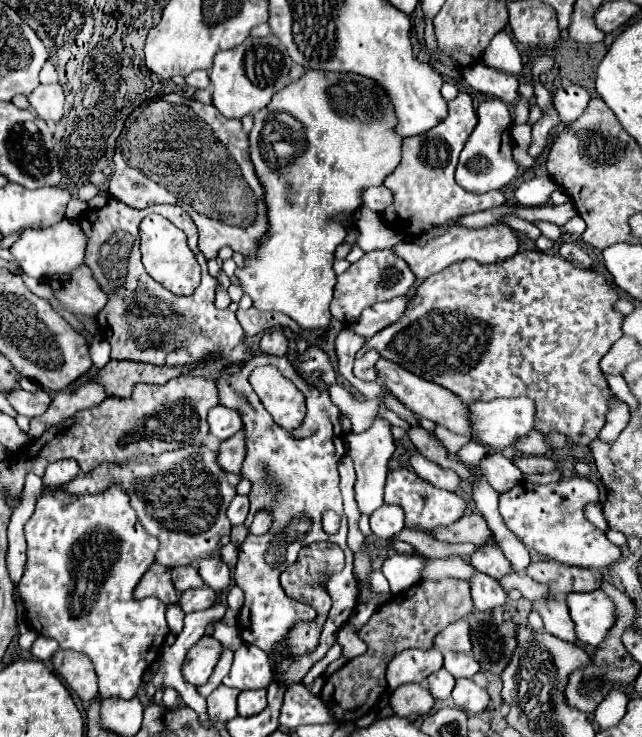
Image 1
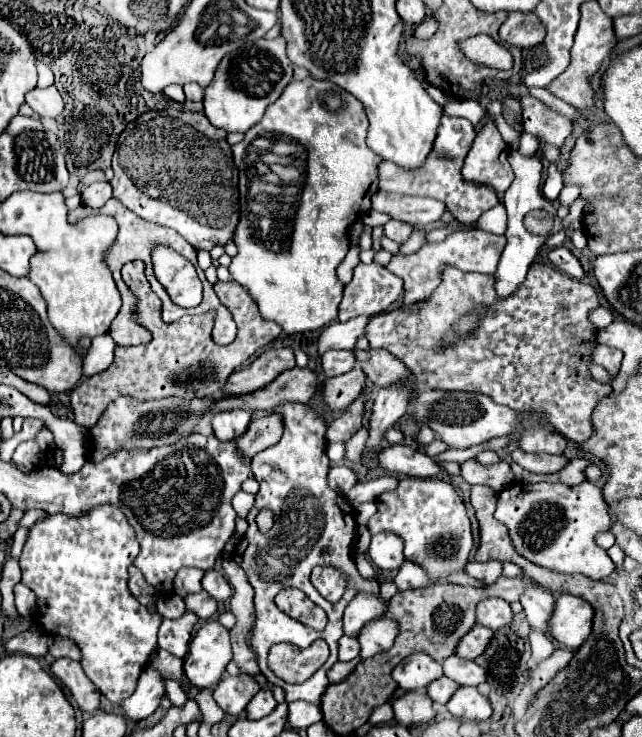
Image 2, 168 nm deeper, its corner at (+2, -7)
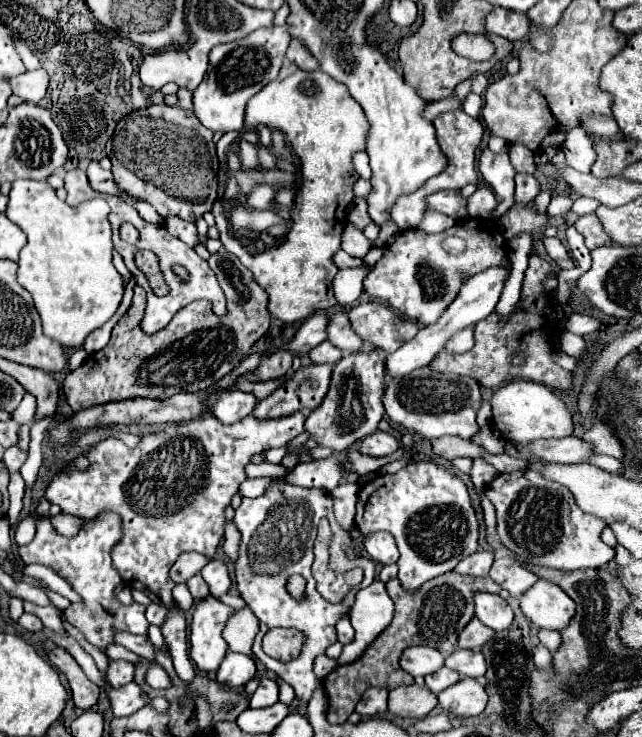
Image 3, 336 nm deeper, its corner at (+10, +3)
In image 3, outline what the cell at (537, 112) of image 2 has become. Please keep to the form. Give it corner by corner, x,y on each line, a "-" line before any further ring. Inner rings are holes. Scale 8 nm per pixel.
516,174
516,198
518,202
530,202
538,196
540,192
540,182
536,180
534,174

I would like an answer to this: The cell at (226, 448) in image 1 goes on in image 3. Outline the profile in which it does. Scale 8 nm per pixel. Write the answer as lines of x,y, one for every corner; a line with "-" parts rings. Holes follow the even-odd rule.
312,364
292,372
292,376
272,396
256,404
252,416
258,420
270,420
318,408
330,388
332,368
332,364

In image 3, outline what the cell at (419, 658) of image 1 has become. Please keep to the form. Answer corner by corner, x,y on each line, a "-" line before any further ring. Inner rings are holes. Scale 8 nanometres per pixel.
410,646
400,658
400,668
412,676
428,676
442,668
444,656
430,646

